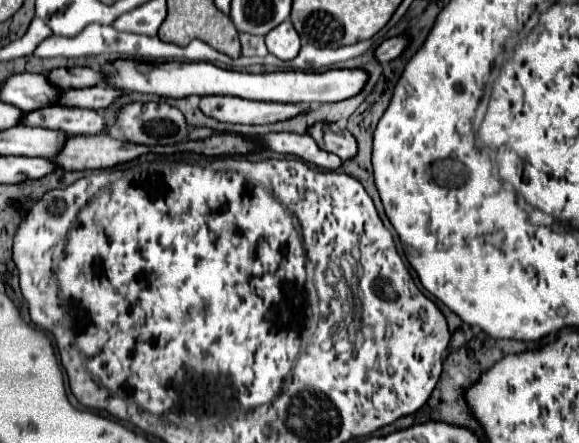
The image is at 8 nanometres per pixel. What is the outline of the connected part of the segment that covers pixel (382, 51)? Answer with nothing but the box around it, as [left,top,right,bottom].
[376,34,410,64]

